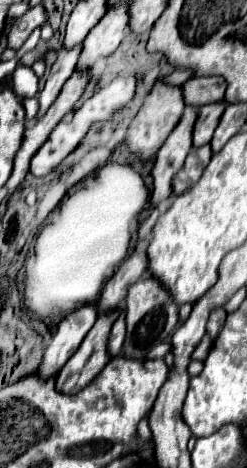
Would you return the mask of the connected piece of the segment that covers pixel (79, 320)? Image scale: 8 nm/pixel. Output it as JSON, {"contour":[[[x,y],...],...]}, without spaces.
{"contour":[[[83,306],[77,312],[63,318],[55,336],[51,338],[49,346],[43,352],[37,376],[43,380],[53,378],[59,372],[59,368],[65,366],[65,362],[75,354],[85,334],[93,328],[95,320],[97,320],[97,310],[93,306]]]}

